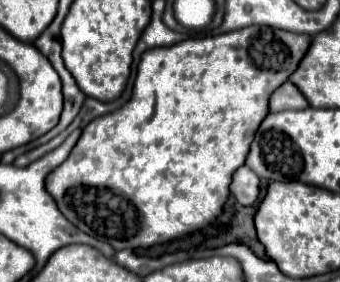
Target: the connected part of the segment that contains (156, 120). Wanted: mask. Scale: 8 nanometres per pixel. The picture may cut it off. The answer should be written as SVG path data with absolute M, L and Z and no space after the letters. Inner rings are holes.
M249 25L249 27L233 31L233 33L223 33L223 35L215 35L215 37L203 37L203 39L185 39L185 41L171 45L171 47L155 47L155 49L145 51L141 57L141 63L139 63L135 91L133 91L131 101L113 113L93 119L83 129L81 139L73 147L67 161L63 165L59 165L47 177L47 191L57 201L59 211L65 217L69 217L69 221L75 227L79 227L83 233L93 235L101 241L107 241L115 251L121 251L127 247L131 247L131 249L153 247L153 245L173 241L177 237L183 237L183 235L189 235L193 231L207 227L223 211L223 205L229 197L231 177L245 163L245 157L249 153L249 145L257 133L257 125L261 125L261 121L269 113L271 93L277 87L281 87L295 73L297 65L301 63L301 59L307 53L309 45L311 45L311 37L305 33L291 33L291 31L283 31L283 29L275 29L275 27L267 27L267 25Z

